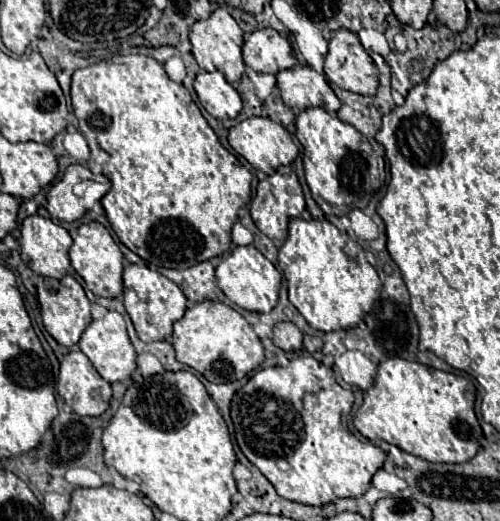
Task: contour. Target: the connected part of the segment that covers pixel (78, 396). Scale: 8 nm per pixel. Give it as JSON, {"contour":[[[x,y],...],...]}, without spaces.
{"contour":[[[81,350],[69,352],[61,360],[57,392],[79,416],[101,416],[111,400],[109,382],[99,376]]]}

